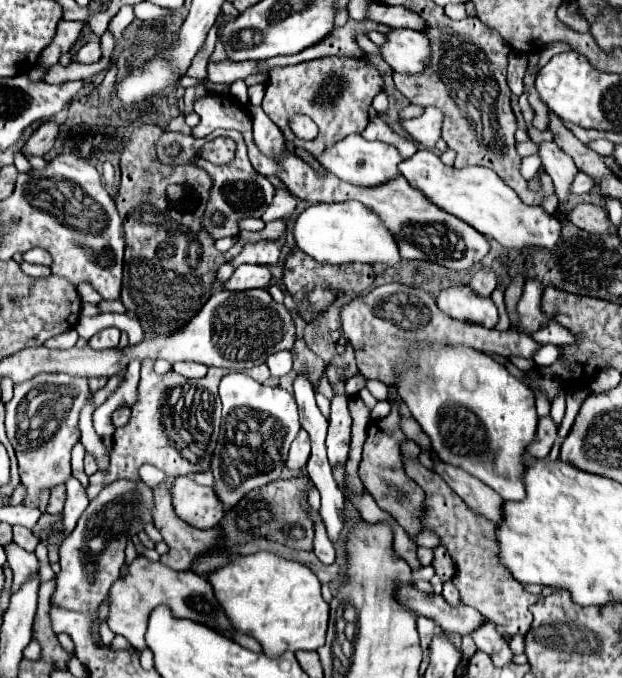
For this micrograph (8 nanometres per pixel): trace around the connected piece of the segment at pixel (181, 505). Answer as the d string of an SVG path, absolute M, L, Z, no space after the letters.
M179 476L175 478L171 492L177 516L187 520L187 524L191 524L193 528L209 530L221 522L225 508L221 500L217 500L213 488L201 486L189 476Z

